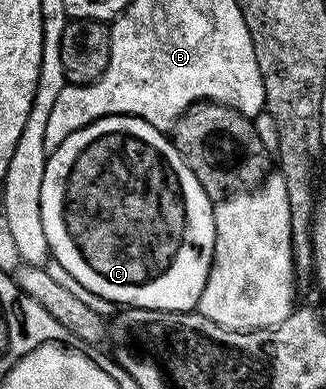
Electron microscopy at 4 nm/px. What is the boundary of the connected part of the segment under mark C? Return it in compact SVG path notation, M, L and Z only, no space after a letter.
M110 114L106 118L97 118L92 124L80 128L80 132L72 132L72 136L68 136L60 148L49 151L44 168L44 184L40 184L40 216L44 220L44 236L48 236L53 261L60 263L67 272L72 272L72 276L76 276L76 280L84 284L88 292L122 308L190 312L197 307L214 255L214 208L215 203L206 195L204 188L200 188L200 180L196 180L192 168L184 164L173 141L152 124L131 118L128 114Z

